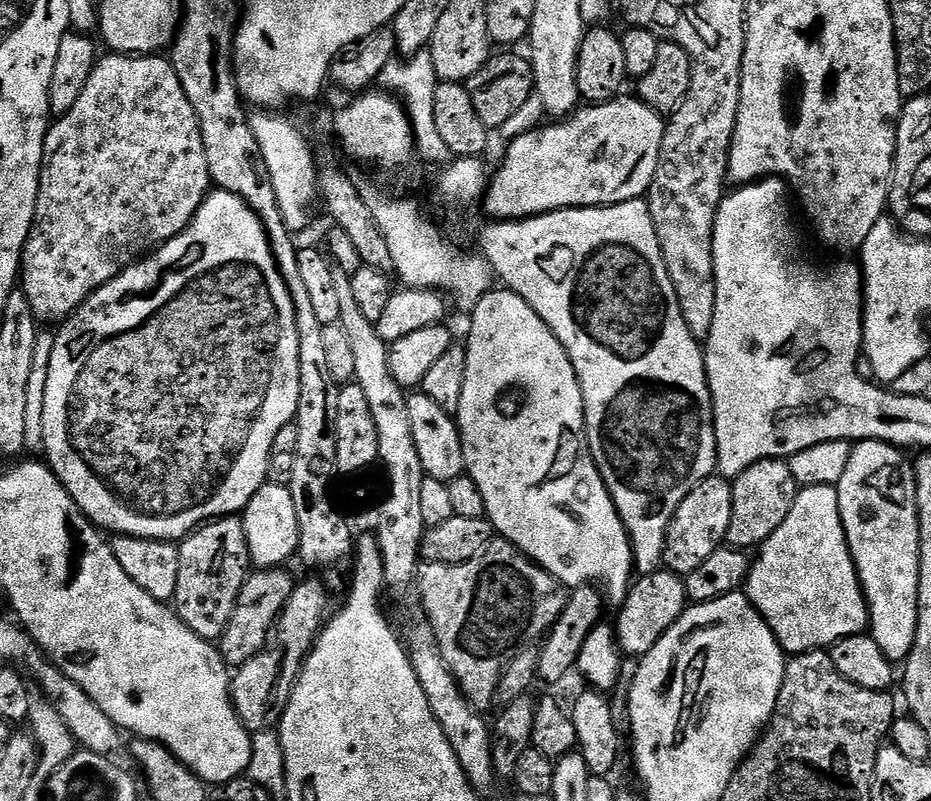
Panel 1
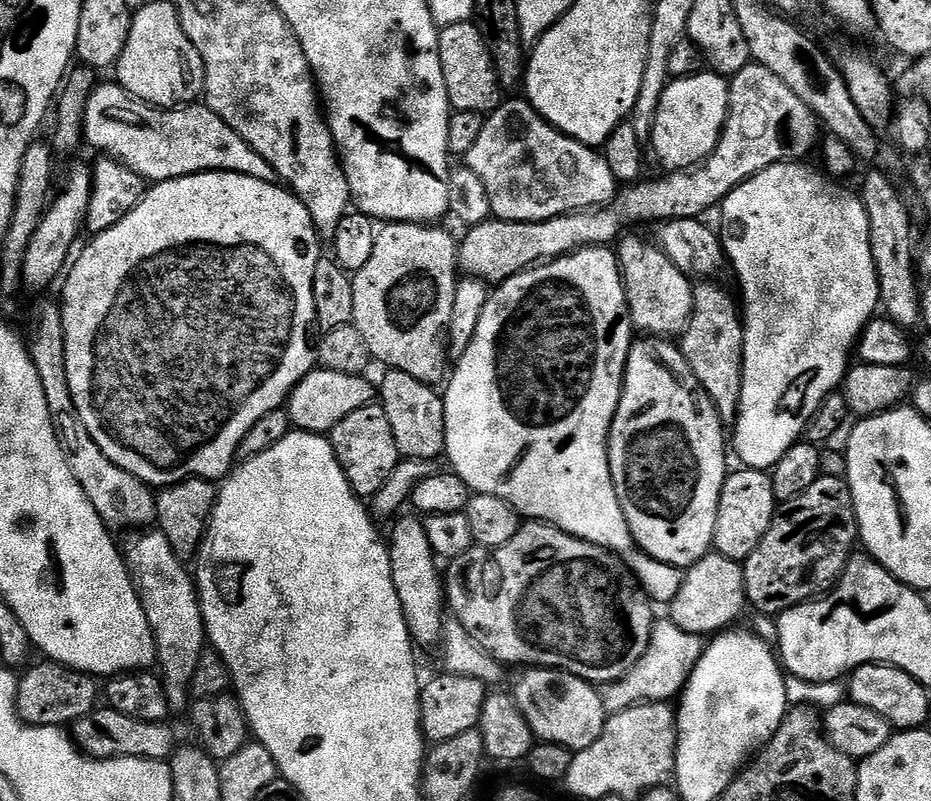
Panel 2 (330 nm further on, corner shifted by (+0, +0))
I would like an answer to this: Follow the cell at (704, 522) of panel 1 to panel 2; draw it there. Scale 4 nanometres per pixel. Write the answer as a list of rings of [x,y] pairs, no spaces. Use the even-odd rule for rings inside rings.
[[[743,466],[737,469],[737,472],[736,469],[729,471],[718,498],[718,522],[714,522],[712,546],[715,555],[743,562],[758,550],[758,542],[762,542],[766,530],[770,530],[770,522],[778,511],[778,501],[767,471]]]

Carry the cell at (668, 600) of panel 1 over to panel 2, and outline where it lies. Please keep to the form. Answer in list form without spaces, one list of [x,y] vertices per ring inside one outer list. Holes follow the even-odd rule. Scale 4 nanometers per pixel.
[[[709,554],[684,572],[682,590],[670,605],[670,619],[682,630],[701,638],[731,629],[746,609],[744,570],[737,561]]]

